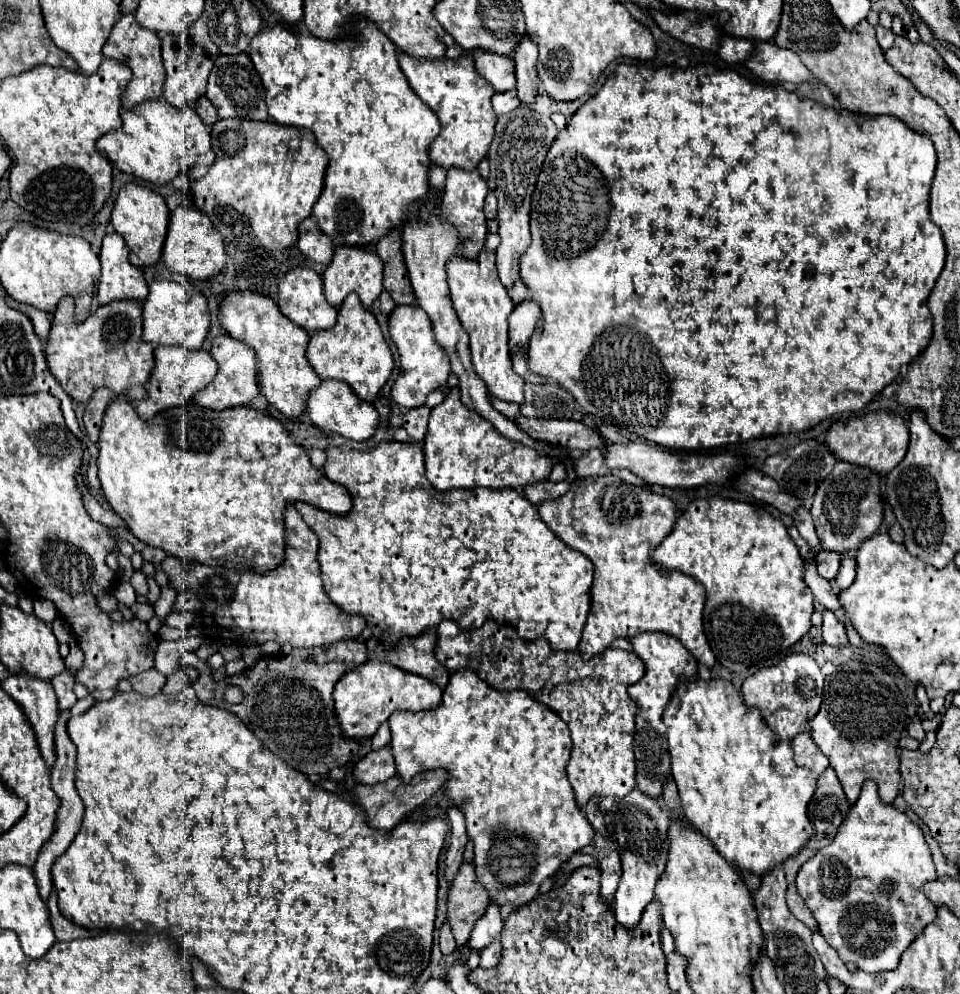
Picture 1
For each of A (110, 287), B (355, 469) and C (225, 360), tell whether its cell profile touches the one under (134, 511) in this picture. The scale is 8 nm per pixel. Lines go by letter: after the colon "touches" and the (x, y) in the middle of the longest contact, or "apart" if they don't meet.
A: apart
B: touches (325, 510)
C: touches (217, 409)

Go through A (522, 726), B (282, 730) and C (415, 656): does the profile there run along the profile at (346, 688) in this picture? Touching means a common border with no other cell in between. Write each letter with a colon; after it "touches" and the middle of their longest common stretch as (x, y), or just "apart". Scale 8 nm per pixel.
A: touches (418, 711)
B: touches (334, 707)
C: touches (415, 675)

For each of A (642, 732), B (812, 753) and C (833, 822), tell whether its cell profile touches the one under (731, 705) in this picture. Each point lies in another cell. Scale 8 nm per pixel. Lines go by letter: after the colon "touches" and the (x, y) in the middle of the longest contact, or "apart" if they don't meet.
A: touches (665, 726)
B: touches (800, 765)
C: touches (808, 813)

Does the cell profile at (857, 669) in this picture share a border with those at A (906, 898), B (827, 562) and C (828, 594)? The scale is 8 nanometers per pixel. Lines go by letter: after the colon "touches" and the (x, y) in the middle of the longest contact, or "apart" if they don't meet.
A: touches (877, 793)
B: apart
C: apart

